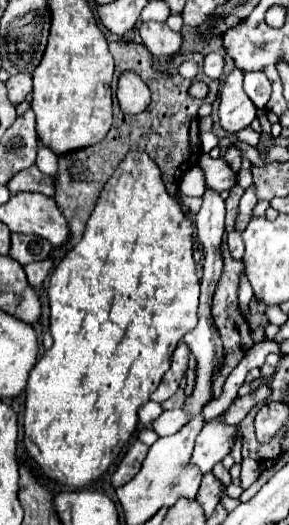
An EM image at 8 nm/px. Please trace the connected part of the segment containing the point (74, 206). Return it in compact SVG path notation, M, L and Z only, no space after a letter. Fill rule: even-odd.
M113 42L113 44L109 44L109 48L111 48L111 56L115 60L113 84L117 84L117 78L123 70L137 72L153 94L153 108L147 108L141 114L131 116L131 114L123 114L115 104L113 126L111 126L109 134L105 136L103 142L59 158L59 178L57 178L59 186L57 186L57 192L55 192L55 202L69 222L71 236L69 236L69 242L65 242L65 246L53 248L53 252L49 254L49 258L53 258L53 260L61 260L67 254L67 250L71 250L79 242L83 228L85 228L85 222L87 222L87 218L89 218L89 214L95 206L95 200L99 198L101 186L109 180L109 176L119 166L119 162L123 160L123 156L127 152L131 152L131 150L147 152L157 162L157 166L161 168L167 192L171 196L177 196L179 180L185 174L185 168L193 168L199 160L199 154L201 154L199 126L197 126L197 110L201 106L201 100L195 104L193 98L189 98L187 92L189 92L193 82L205 82L207 84L207 88L209 88L207 102L213 102L217 92L219 92L219 80L207 78L203 74L203 70L199 70L199 74L193 80L185 80L177 72L177 66L183 60L195 60L199 64L199 68L203 68L203 54L201 52L189 52L185 56L177 54L175 62L171 62L171 70L167 70L167 76L157 76L157 70L151 66L151 54L147 54L147 48L143 44Z

